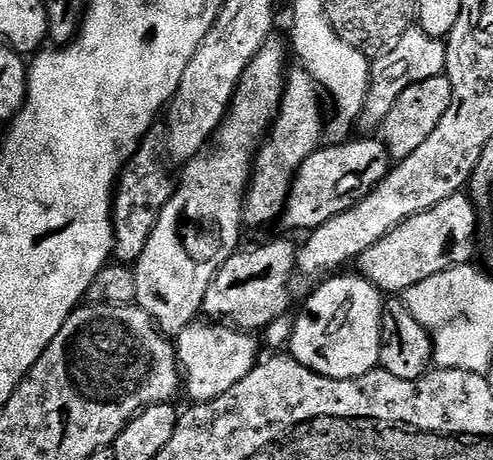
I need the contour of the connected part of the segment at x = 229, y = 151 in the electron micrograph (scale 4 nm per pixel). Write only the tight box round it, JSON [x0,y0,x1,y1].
[135,37,291,335]

